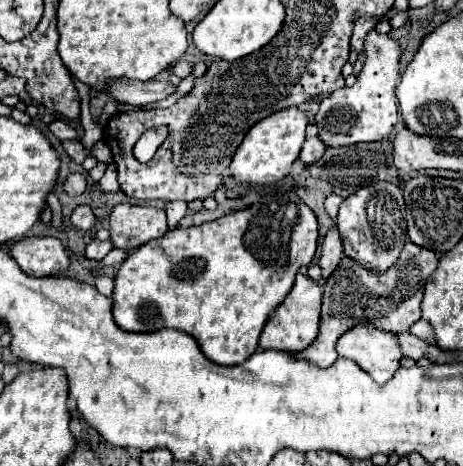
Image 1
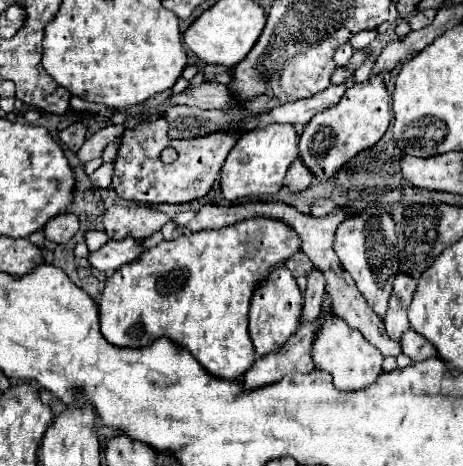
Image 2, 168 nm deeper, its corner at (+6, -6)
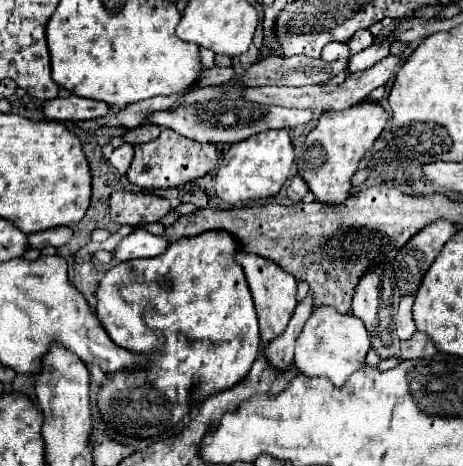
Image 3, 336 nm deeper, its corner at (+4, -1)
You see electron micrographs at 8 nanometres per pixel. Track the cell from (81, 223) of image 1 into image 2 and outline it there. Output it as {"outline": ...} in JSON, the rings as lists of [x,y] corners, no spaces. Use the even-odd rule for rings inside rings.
{"outline":[[[62,214],[52,218],[44,226],[44,236],[56,244],[66,244],[74,234],[78,232],[78,216],[74,214]]]}

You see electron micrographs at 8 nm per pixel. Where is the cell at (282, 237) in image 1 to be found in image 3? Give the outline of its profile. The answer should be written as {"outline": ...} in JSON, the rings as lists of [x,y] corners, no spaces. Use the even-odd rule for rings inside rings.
{"outline":[[[204,231],[202,235],[196,235],[196,237],[182,237],[182,239],[170,241],[166,251],[162,255],[158,255],[158,257],[124,261],[124,263],[114,265],[110,271],[106,271],[104,279],[100,281],[98,293],[96,293],[96,299],[98,299],[96,317],[100,319],[100,325],[106,329],[106,333],[110,335],[110,339],[116,345],[120,345],[120,347],[124,347],[128,351],[134,351],[134,353],[148,353],[148,357],[150,357],[146,367],[130,371],[130,373],[136,373],[136,375],[112,375],[102,383],[102,389],[100,389],[100,395],[98,395],[98,407],[100,407],[100,413],[102,413],[102,419],[110,427],[118,429],[124,435],[138,437],[138,439],[158,437],[166,429],[178,425],[190,413],[190,407],[194,403],[202,403],[206,397],[210,397],[210,395],[214,395],[218,391],[230,389],[232,385],[236,385],[240,379],[244,379],[248,375],[252,363],[256,361],[256,357],[260,353],[260,335],[258,335],[258,319],[256,319],[256,311],[254,311],[254,303],[252,303],[252,295],[250,295],[250,289],[248,289],[244,271],[234,259],[238,251],[240,251],[240,245],[236,243],[234,235],[230,235],[226,231]]]}

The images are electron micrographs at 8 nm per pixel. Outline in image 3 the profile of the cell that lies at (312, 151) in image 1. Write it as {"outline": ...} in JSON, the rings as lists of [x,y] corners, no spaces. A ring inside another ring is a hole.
{"outline":[[[294,175],[292,179],[290,179],[290,185],[288,185],[288,197],[292,199],[292,201],[302,201],[306,195],[308,195],[308,187],[306,187],[306,183],[302,183],[302,177],[300,175]]]}

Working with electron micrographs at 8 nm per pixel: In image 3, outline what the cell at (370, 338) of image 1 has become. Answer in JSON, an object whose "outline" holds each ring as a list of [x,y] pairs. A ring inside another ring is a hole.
{"outline":[[[318,307],[306,321],[304,331],[296,341],[294,363],[300,373],[314,377],[328,377],[336,387],[346,383],[352,371],[364,365],[366,353],[370,351],[370,339],[362,319],[352,313],[338,313],[334,307]]]}

